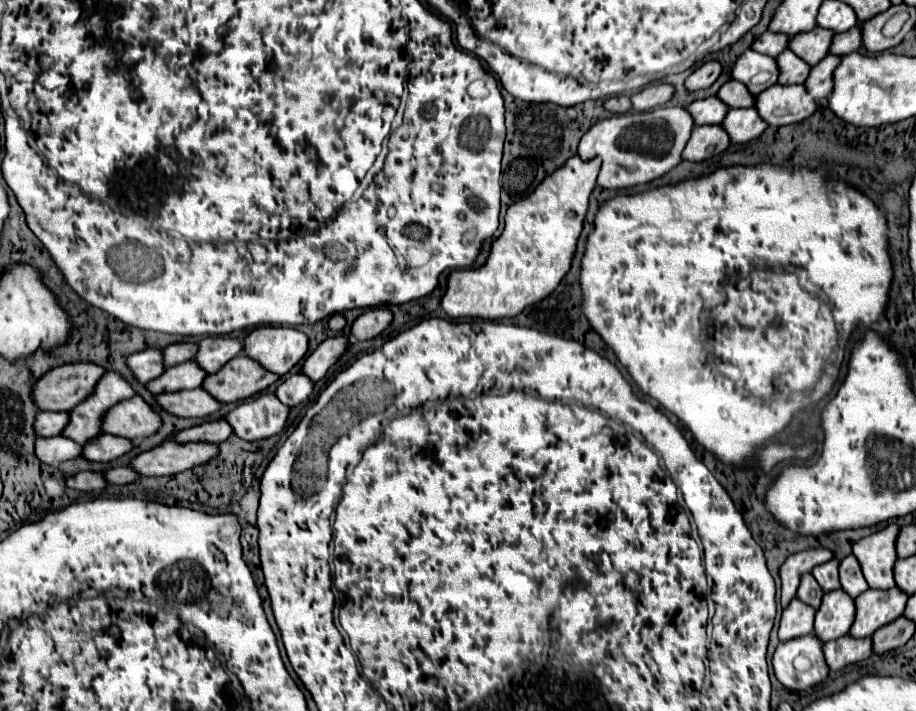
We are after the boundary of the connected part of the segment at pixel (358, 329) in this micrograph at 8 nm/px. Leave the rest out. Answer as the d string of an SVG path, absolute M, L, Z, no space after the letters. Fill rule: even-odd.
M377 308L363 312L353 324L351 324L351 336L357 340L371 340L377 334L381 334L393 320L393 314L389 310Z

